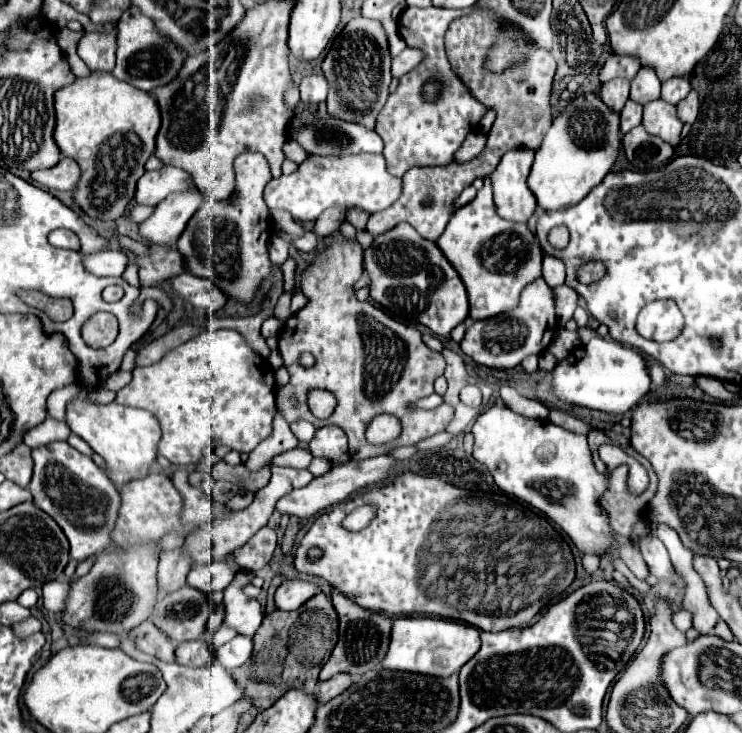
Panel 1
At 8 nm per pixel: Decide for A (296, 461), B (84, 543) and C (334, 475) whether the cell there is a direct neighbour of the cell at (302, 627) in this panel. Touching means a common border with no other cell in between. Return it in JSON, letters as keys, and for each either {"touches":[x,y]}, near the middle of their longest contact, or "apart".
{"A":"apart","B":"apart","C":"apart"}

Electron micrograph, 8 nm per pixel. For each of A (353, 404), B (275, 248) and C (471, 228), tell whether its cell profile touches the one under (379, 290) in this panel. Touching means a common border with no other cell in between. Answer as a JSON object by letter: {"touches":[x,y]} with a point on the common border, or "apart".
{"A":{"touches":[390,313]},"B":"apart","C":{"touches":[456,273]}}

